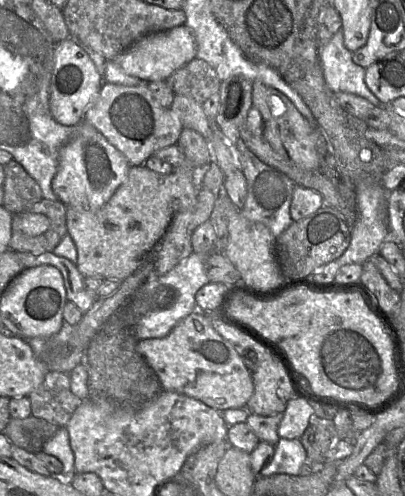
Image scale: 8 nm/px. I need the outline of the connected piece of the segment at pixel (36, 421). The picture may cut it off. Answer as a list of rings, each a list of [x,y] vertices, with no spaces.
[[[29,416],[25,419],[11,418],[3,432],[13,445],[37,453],[59,428],[44,419]]]

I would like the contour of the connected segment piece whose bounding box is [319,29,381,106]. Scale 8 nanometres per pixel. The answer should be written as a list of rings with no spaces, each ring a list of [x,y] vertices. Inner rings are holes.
[[[339,29],[331,40],[320,47],[319,60],[327,89],[332,93],[346,92],[365,98],[374,106],[381,103],[365,84],[365,68],[352,60],[352,52],[344,46],[343,31]]]

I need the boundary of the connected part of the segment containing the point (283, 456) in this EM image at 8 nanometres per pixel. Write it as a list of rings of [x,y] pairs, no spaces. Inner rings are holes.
[[[280,438],[275,445],[273,458],[268,466],[262,470],[261,476],[300,475],[301,467],[306,461],[307,454],[300,439]]]

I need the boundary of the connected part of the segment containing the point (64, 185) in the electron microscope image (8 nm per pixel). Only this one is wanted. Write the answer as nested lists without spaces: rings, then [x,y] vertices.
[[[81,121],[73,137],[59,151],[59,165],[51,187],[57,199],[80,211],[105,204],[123,183],[130,168],[127,158],[91,124]]]

